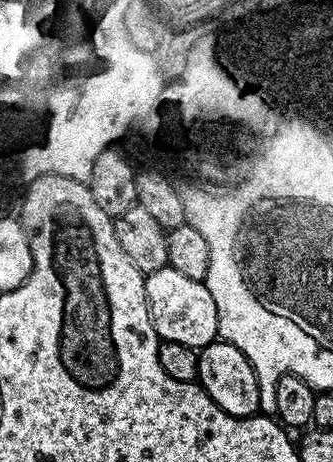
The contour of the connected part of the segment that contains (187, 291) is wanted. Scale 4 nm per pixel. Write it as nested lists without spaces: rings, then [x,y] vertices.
[[[167,265],[159,268],[159,272],[145,275],[145,295],[160,341],[200,348],[209,346],[218,337],[215,300],[211,300],[211,292],[204,282],[191,280]]]

